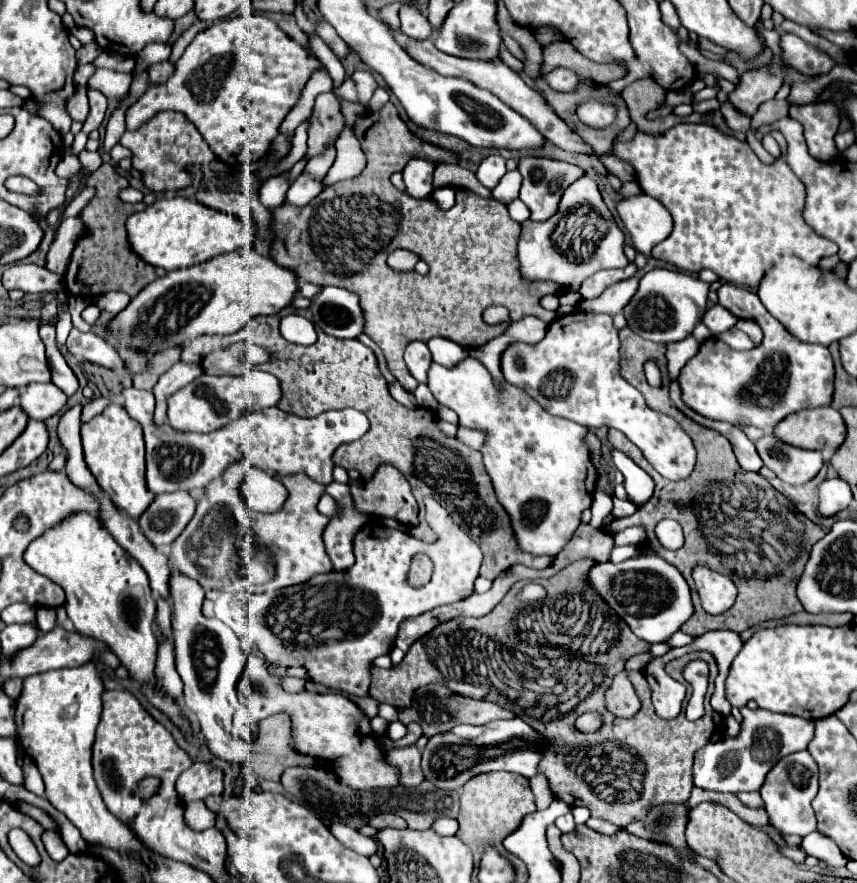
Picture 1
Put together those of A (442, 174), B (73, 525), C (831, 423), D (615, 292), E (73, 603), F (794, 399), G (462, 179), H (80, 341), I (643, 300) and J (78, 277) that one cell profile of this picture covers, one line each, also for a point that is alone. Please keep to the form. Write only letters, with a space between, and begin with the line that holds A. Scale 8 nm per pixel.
A G
B E
C
D
F
H
I
J

